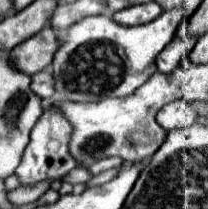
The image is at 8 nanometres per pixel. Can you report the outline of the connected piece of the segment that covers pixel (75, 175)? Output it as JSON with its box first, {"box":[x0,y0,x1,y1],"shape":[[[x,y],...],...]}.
{"box":[61,166,91,184],"shape":[[[77,166],[77,168],[73,168],[69,174],[65,174],[61,180],[63,180],[63,182],[71,182],[71,184],[85,184],[89,178],[91,178],[89,170]]]}

